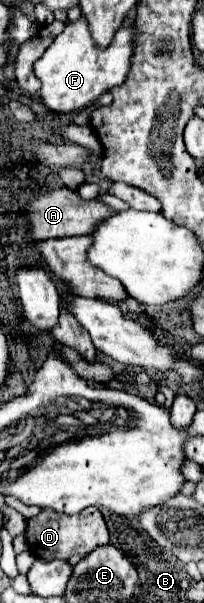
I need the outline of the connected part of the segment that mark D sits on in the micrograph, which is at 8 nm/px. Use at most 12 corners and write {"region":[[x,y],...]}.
{"region":[[98,508],[42,510],[26,522],[36,558],[68,560],[108,544]]}

